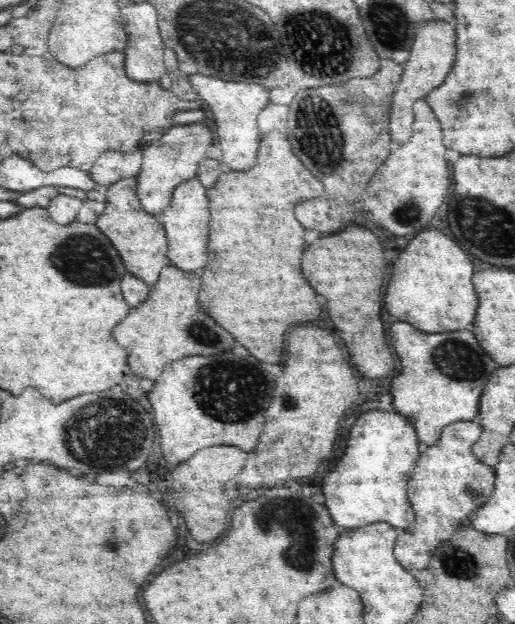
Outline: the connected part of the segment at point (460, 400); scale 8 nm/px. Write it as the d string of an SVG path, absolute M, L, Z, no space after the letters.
M404 322L392 324L388 332L390 344L394 346L402 365L400 374L392 378L388 390L392 392L396 412L402 416L410 416L409 419L414 421L419 442L436 444L445 426L453 422L478 420L482 391L488 384L490 374L499 364L484 352L472 332L427 333Z

